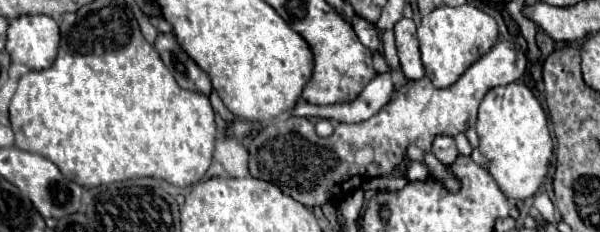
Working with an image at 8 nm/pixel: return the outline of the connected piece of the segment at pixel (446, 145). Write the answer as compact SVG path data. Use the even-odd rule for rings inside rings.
M437 137L435 141L433 141L433 155L443 163L443 165L451 165L455 159L457 159L457 155L459 155L459 151L457 151L457 147L455 147L455 141L453 141L453 137Z

